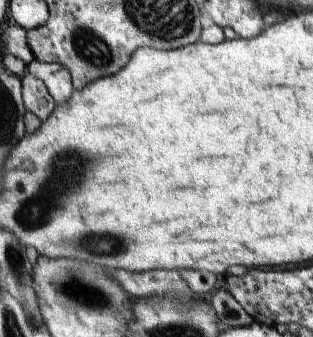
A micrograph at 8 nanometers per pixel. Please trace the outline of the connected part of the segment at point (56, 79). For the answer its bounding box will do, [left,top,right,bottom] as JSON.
[26,58,74,105]

